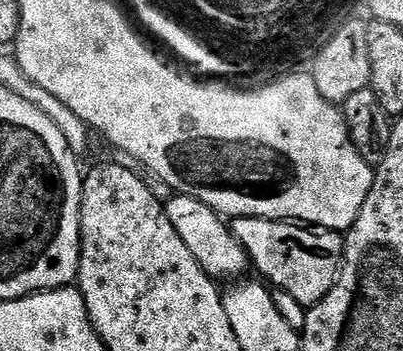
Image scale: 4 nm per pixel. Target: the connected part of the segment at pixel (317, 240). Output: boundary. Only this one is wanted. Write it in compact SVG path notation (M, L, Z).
M237 217L235 220L231 222L232 233L236 236L236 241L248 252L248 259L253 270L257 269L258 272L261 273L259 276L263 278L265 282L273 290L281 289L282 292L285 293L288 297L293 297L294 300L297 301L298 304L304 305L303 307L311 307L316 305L326 296L326 294L330 291L330 287L334 287L334 283L336 282L337 275L340 274L340 261L344 258L344 239L343 236L339 232L336 231L317 231L312 227L305 227L300 223L289 223L286 221L271 221L270 219L266 219L265 217Z

